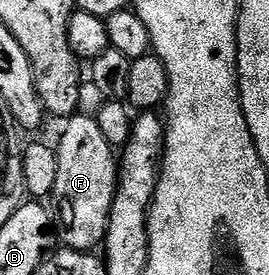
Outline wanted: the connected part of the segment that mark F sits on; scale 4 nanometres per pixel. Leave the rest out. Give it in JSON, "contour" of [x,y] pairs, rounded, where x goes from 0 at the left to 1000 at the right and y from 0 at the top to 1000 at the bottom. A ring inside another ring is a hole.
{"contour":[[[283,411],[230,451],[234,495],[212,516],[212,673],[197,673],[182,713],[182,753],[197,771],[197,822],[212,844],[223,887],[294,913],[279,920],[323,920],[353,895],[379,887],[398,862],[405,818],[405,775],[420,760],[420,716],[428,676],[442,655],[435,564],[420,535],[390,505],[364,455],[357,422]]]}

